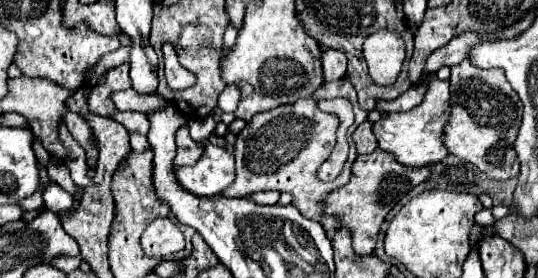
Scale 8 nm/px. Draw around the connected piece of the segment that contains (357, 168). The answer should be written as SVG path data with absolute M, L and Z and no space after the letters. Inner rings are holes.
M376 149L370 155L358 155L352 165L352 177L348 185L328 197L324 215L338 215L342 219L342 227L352 231L352 247L358 255L370 255L376 247L380 227L392 207L416 185L426 181L426 167L408 167L396 161L396 157L388 151Z

